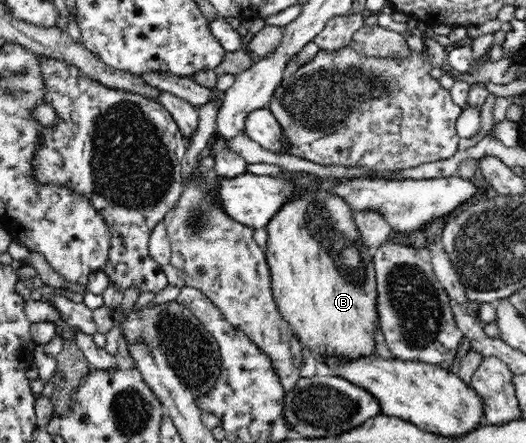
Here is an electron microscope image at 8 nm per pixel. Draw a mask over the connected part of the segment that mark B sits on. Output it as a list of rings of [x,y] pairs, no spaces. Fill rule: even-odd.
[[[321,190],[317,194],[305,192],[291,200],[267,226],[268,241],[265,248],[268,266],[272,272],[272,295],[279,313],[291,330],[305,344],[313,356],[330,359],[358,360],[363,356],[376,356],[375,338],[379,330],[377,278],[371,250],[359,235],[352,212],[340,196]]]

